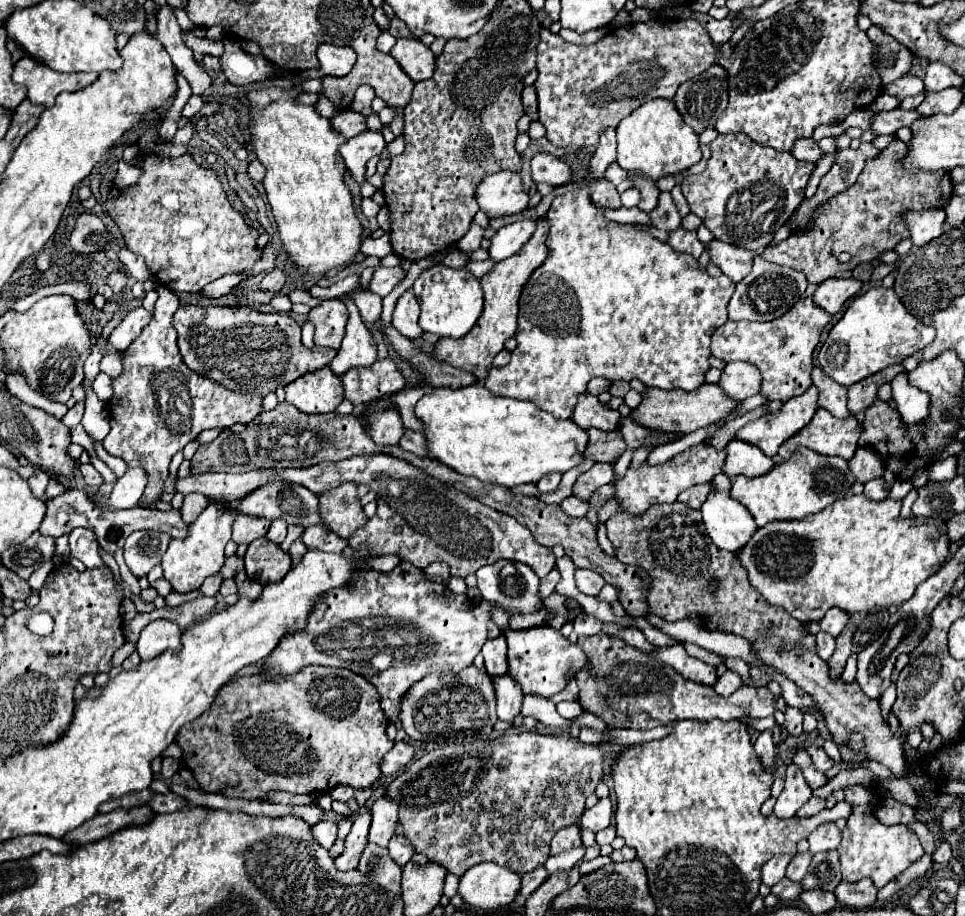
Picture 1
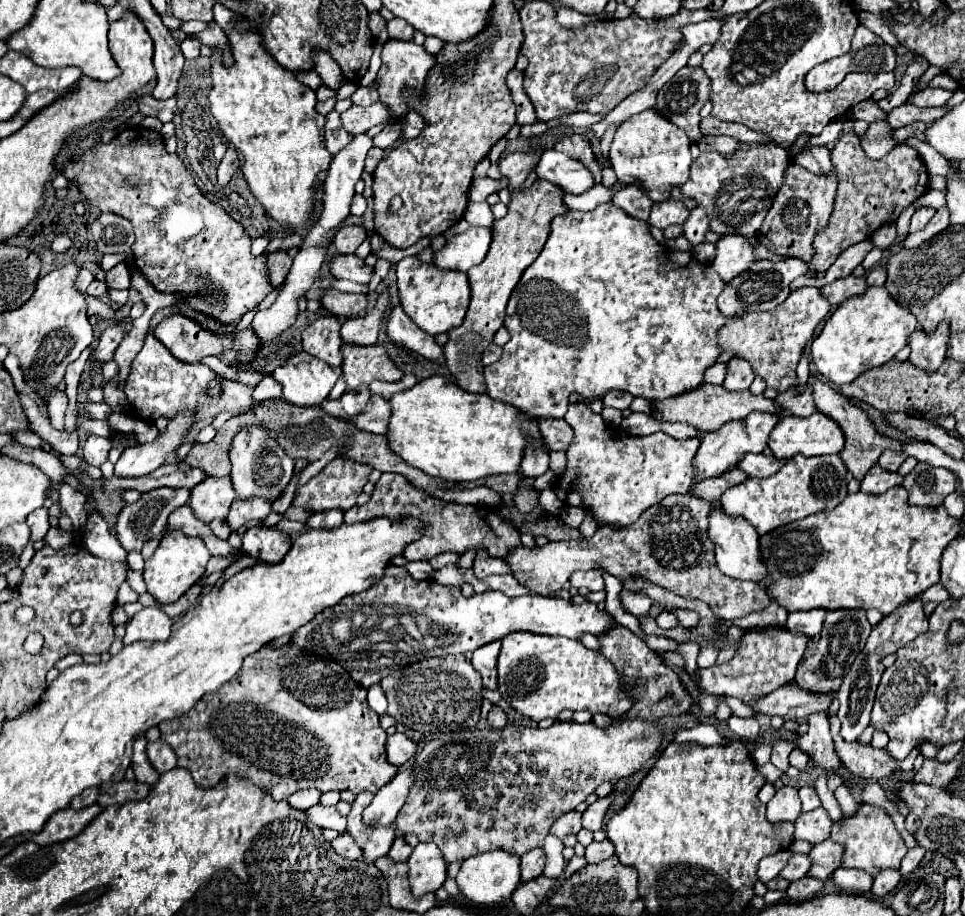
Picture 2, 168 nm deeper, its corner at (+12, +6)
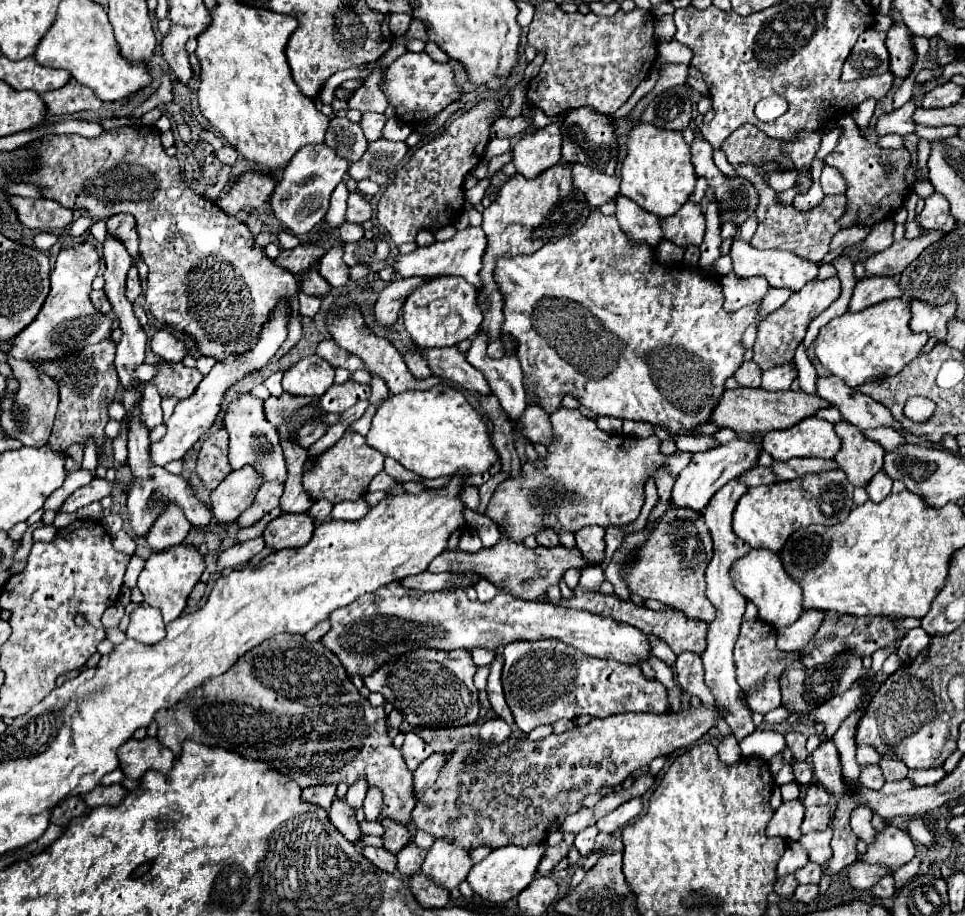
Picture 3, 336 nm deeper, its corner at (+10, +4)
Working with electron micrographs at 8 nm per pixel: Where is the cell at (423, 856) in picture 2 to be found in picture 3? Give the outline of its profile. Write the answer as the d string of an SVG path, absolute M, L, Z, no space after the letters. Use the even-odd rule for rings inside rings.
M436 839L434 845L428 849L422 873L434 879L438 885L454 889L468 877L472 865L474 863L468 849L458 847L448 839Z

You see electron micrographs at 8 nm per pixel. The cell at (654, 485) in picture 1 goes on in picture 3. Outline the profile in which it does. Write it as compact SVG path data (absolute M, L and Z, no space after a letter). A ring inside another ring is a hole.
M558 409L550 415L550 421L554 439L548 445L548 453L524 463L518 477L500 483L486 507L486 515L498 525L500 533L516 543L544 529L578 533L588 525L600 525L604 529L630 525L644 505L644 483L648 475L654 475L660 465L666 465L678 475L692 457L690 453L662 455L656 435L648 439L626 435L626 445L614 441L610 433L600 431L578 409Z

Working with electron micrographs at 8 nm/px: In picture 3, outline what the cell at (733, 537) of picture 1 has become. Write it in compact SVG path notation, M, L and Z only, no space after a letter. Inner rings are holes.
M752 549L744 559L740 559L732 569L732 581L736 589L758 607L758 619L772 627L788 627L804 611L800 585L784 571L780 557L768 549Z

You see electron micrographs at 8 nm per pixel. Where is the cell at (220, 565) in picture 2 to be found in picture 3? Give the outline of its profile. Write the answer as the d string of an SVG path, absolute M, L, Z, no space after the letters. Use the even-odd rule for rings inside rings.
M256 537L252 541L244 541L244 543L236 543L234 547L226 549L224 553L220 553L218 557L218 565L220 567L238 567L246 561L250 561L256 553L260 553L264 549L264 537Z

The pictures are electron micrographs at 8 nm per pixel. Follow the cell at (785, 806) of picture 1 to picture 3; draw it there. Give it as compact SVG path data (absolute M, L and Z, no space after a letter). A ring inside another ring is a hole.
M800 799L782 803L774 811L774 817L768 823L766 835L780 837L784 841L798 841L802 837L802 833L800 833L802 819L804 819L804 805Z

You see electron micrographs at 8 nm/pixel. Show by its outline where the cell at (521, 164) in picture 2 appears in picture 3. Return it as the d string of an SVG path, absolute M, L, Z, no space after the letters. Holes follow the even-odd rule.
M554 121L544 129L524 135L514 145L512 149L514 165L518 173L522 173L526 179L538 177L542 171L560 161L560 151L562 151L560 125L562 121Z

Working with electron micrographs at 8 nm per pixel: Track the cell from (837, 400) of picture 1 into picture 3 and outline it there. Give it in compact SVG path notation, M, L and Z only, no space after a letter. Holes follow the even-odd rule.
M842 421L836 425L836 435L840 437L840 451L834 457L840 463L840 469L848 475L848 481L854 487L866 487L868 481L882 471L884 449L880 443L870 441L862 435L858 427Z

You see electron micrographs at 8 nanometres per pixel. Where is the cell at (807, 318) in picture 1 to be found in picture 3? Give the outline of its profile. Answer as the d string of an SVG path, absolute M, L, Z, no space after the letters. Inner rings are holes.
M828 277L824 281L812 279L806 283L798 293L794 293L778 311L770 313L764 323L758 327L758 337L754 343L754 361L760 365L762 371L774 367L774 365L784 365L790 363L794 357L796 347L802 343L806 329L814 317L818 317L830 303L834 303L840 295L840 281L838 277Z

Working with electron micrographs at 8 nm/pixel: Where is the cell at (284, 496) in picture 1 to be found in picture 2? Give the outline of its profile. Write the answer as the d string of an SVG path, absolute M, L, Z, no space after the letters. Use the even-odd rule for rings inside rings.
M258 425L244 427L232 441L230 449L230 461L232 461L232 485L238 499L250 499L250 497L262 497L266 501L276 501L286 485L292 479L292 461L282 453L282 447L266 435L266 431Z

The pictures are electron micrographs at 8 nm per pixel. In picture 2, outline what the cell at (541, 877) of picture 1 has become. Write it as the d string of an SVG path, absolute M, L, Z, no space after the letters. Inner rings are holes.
M542 849L528 851L520 857L520 881L522 883L542 875L542 869L544 869L544 851Z

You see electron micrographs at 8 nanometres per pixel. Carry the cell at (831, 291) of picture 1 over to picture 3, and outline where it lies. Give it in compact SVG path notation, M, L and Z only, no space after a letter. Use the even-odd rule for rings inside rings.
M868 277L860 279L854 287L854 295L850 299L850 311L862 311L880 301L902 297L900 285L892 277Z

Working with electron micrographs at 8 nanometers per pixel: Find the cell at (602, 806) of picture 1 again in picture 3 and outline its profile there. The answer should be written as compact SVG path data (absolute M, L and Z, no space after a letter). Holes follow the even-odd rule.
M630 799L628 803L622 803L618 809L614 809L604 819L600 819L596 823L596 827L604 833L614 833L614 831L622 829L624 825L628 825L634 817L638 817L640 811L642 811L642 801L640 799Z

